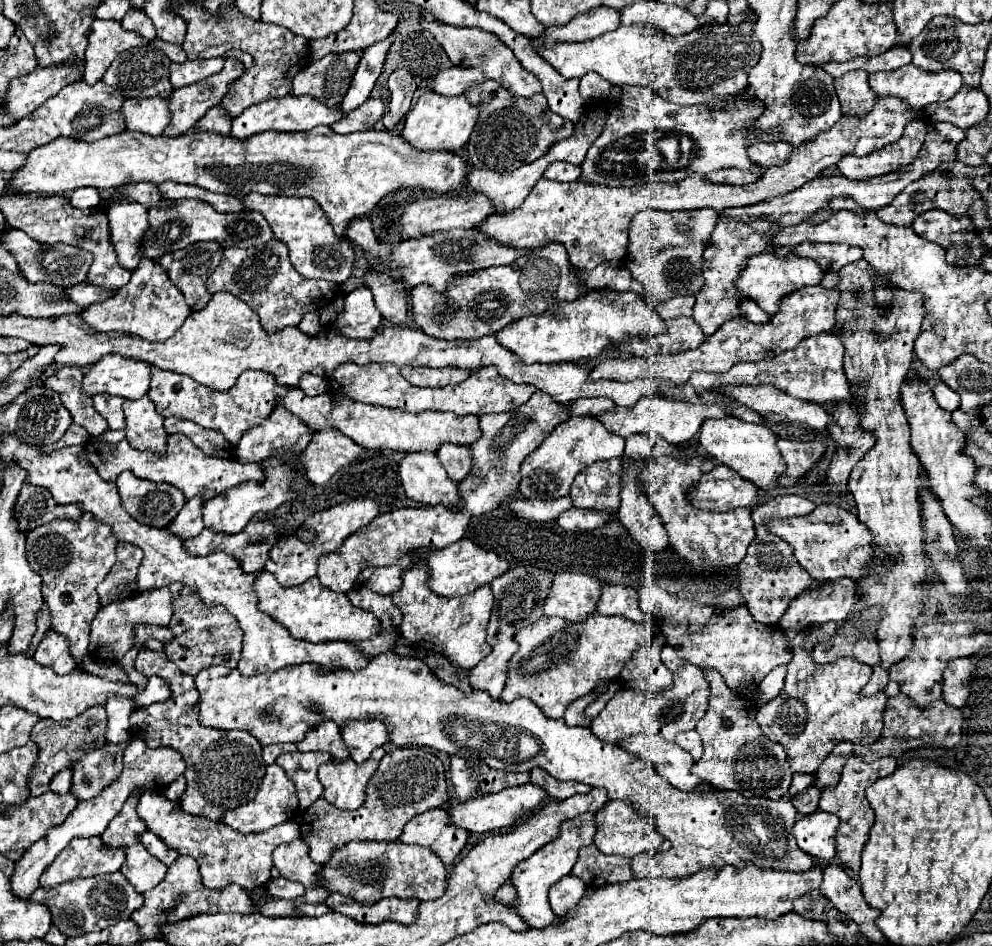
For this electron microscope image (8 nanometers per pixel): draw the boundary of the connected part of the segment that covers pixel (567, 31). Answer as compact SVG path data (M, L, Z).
M607 6L593 8L591 12L585 12L581 16L575 16L569 24L563 28L547 28L545 34L541 36L545 44L555 44L555 42L583 42L583 40L593 40L605 32L617 30L621 24L619 12Z

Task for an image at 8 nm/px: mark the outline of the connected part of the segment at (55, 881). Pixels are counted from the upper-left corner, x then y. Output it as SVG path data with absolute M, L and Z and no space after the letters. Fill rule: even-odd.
M99 836L75 838L43 872L39 886L55 888L67 880L117 872L123 866L123 862L125 852L121 846L107 846Z

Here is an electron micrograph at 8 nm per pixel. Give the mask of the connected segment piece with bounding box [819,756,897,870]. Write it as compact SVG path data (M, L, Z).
M849 756L839 784L833 790L823 790L823 794L821 794L819 808L823 812L839 816L839 820L841 820L839 836L837 836L837 856L851 870L859 870L859 866L861 866L861 850L867 842L869 828L873 824L873 808L871 808L869 800L865 798L865 788L869 784L873 784L877 778L891 774L895 770L895 766L897 766L897 760L891 756L885 756L883 760L875 760L875 762L865 762L861 756Z

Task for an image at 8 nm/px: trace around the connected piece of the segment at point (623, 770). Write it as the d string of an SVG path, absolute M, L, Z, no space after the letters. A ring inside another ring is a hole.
M379 654L375 658L369 660L369 664L361 670L349 670L349 668L335 668L335 670L323 670L321 666L317 664L297 664L297 666L291 666L291 668L281 668L277 672L271 672L271 674L257 674L257 676L251 676L251 678L245 678L241 676L239 670L231 670L231 668L225 668L225 666L211 666L207 670L203 670L199 676L195 676L195 684L197 692L199 692L199 702L197 702L197 708L199 708L199 722L203 726L211 726L211 728L217 728L217 730L245 730L249 732L251 736L255 736L259 740L261 746L269 746L269 744L279 744L279 742L301 742L305 738L305 734L315 728L317 724L321 724L323 720L333 720L339 728L343 728L347 722L351 720L381 720L385 726L387 726L387 732L389 732L389 742L395 744L395 746L429 746L433 750L441 750L441 752L447 752L449 756L457 754L457 756L475 756L475 758L481 758L485 760L491 768L497 768L497 770L505 770L505 772L531 772L531 768L539 766L543 770L547 770L553 778L557 780L573 780L573 782L583 782L583 784L589 784L593 788L605 788L607 790L607 798L609 800L625 800L629 802L635 812L639 816L653 816L656 821L656 831L663 836L663 838L669 838L673 848L669 852L657 853L653 857L649 857L646 853L640 853L632 858L631 872L633 872L633 878L647 878L647 876L659 876L659 878L679 878L679 876L689 876L689 874L695 874L703 868L709 868L709 866L723 866L723 864L735 864L739 868L743 868L745 864L755 864L757 868L775 868L775 870L789 870L789 872L807 872L815 866L815 858L813 856L807 856L807 852L803 852L797 842L795 842L795 836L791 834L791 828L793 828L793 820L797 820L797 810L793 808L793 802L789 798L781 798L781 800L771 800L771 798L745 798L741 796L739 792L731 792L731 790L717 790L715 794L713 792L707 792L707 794L699 794L699 792L681 792L679 788L671 786L669 782L665 782L660 776L657 776L657 772L651 768L651 764L639 760L637 756L631 756L629 752L625 752L623 748L615 746L615 744L607 744L603 740L599 740L589 728L581 728L581 726L567 726L563 718L559 720L553 720L553 718L547 718L531 700L527 698L519 698L519 700L513 700L509 704L501 702L501 700L491 700L491 696L487 696L487 692L463 692L451 684L445 684L441 682L437 676L433 676L433 672L427 668L427 664L419 658L403 658L399 654ZM519 736L531 736L535 738L537 742L537 752L525 760L519 760Z

